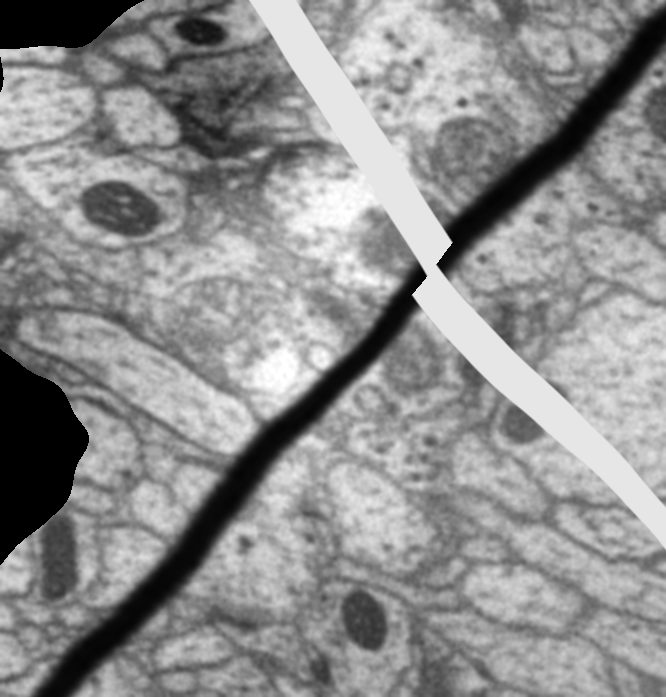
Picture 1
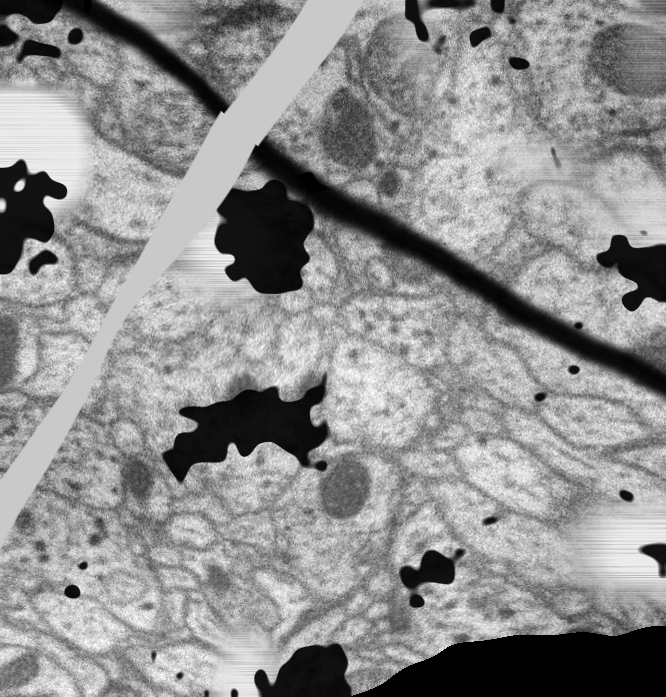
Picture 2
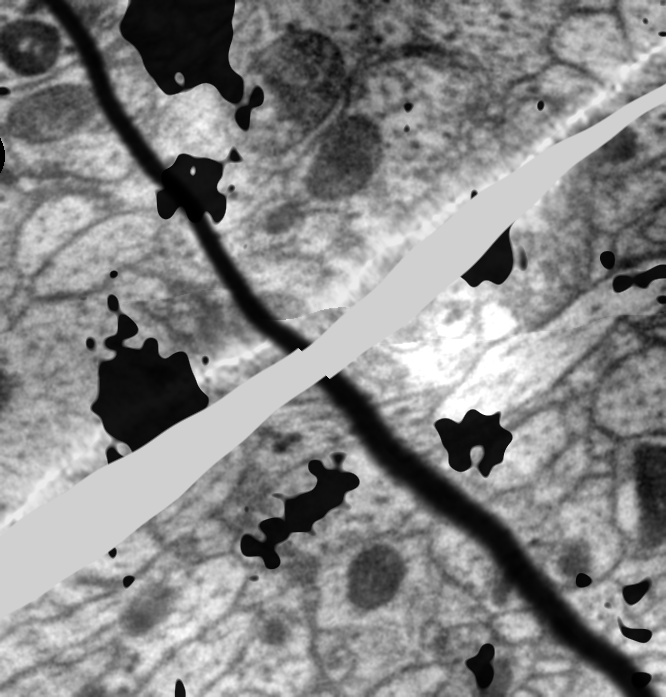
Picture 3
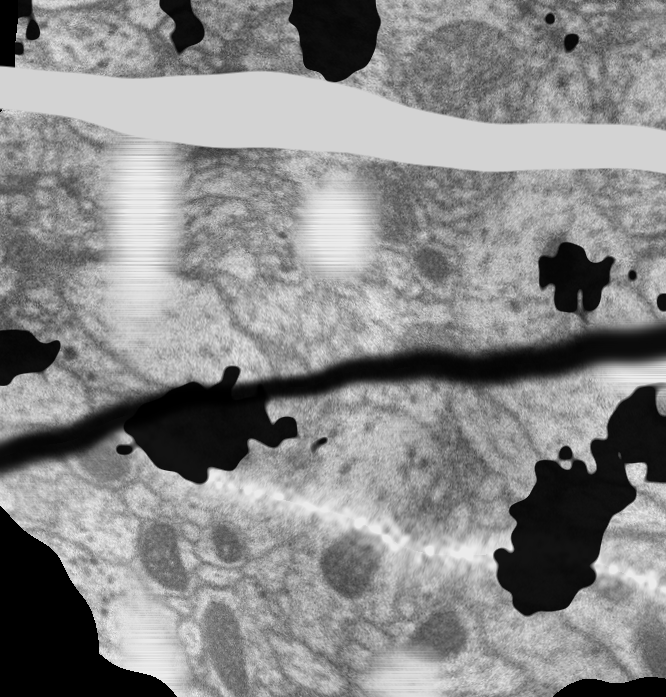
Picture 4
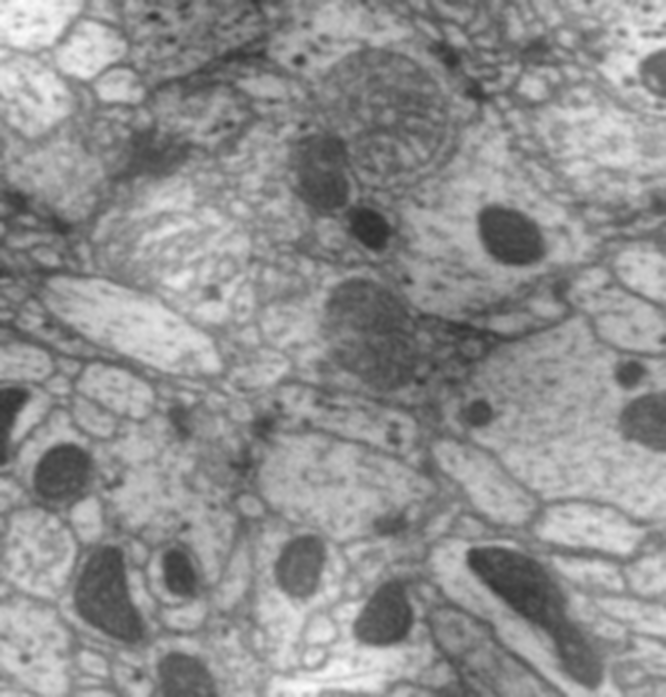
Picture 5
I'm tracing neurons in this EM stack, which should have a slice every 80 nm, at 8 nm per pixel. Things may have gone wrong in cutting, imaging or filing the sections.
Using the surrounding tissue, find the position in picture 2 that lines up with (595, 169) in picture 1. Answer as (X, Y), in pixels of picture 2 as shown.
(543, 120)

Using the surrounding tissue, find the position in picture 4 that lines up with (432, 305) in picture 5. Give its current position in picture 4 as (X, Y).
(488, 341)

